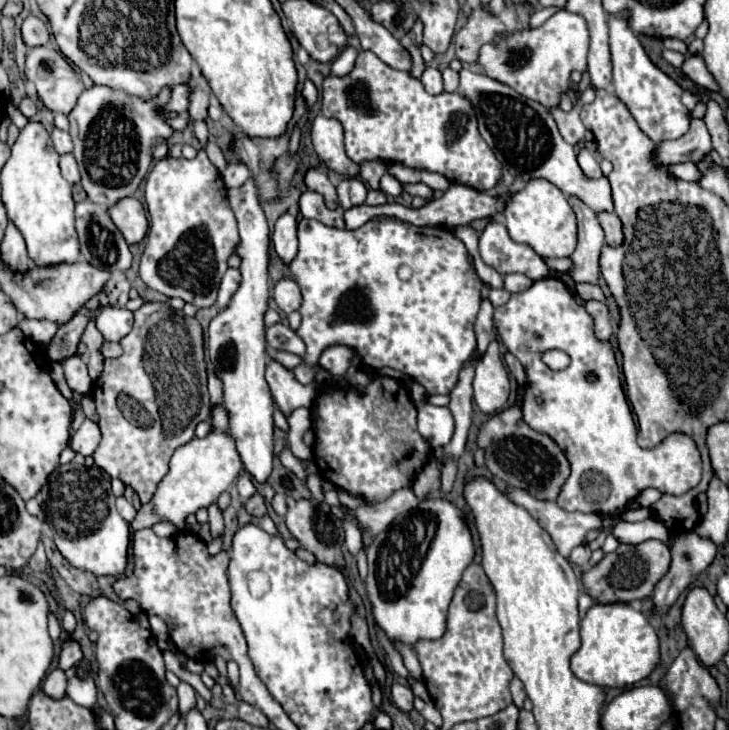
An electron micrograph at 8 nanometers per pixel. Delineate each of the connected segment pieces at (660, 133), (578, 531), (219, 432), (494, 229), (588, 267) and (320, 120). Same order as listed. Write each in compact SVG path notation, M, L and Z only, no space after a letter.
M609 15L609 35L611 35L611 61L613 61L613 91L625 103L629 113L635 117L639 129L649 135L651 141L677 139L689 131L691 115L681 103L683 89L661 69L657 69L647 53L643 51L639 39L627 25L627 15Z
M521 489L507 491L509 499L517 505L525 507L531 517L539 521L539 525L551 535L563 557L569 557L571 549L585 543L585 535L591 529L601 527L601 515L595 513L567 513L553 501L533 499L529 493Z
M215 407L211 411L211 425L213 431L205 439L193 439L173 453L169 462L169 473L159 483L153 499L141 505L135 519L131 521L133 531L153 527L159 521L169 521L177 527L179 533L187 533L189 529L185 527L185 517L197 513L201 507L209 507L219 499L223 491L231 487L243 463L233 439L227 435L227 411L223 407Z
M491 221L479 237L479 255L485 265L493 267L499 275L523 273L531 281L545 279L549 275L547 263L529 247L515 243L507 227Z
M569 197L569 203L577 215L577 249L571 255L575 267L569 271L575 283L591 283L597 285L601 269L599 269L599 255L601 247L605 245L603 229L597 221L597 215L577 197Z
M317 115L311 127L311 141L327 169L345 177L359 177L359 165L353 163L343 147L343 127L337 119Z

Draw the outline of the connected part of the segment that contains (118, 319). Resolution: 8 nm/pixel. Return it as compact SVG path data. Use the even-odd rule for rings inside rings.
M107 307L107 309L101 309L95 321L105 341L121 341L131 331L133 313L127 309Z

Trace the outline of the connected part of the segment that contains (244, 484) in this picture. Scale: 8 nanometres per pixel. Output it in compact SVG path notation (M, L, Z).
M245 471L237 477L237 489L239 489L239 495L241 495L243 501L247 501L249 497L253 497L253 495L257 493L257 489L255 489L251 477L249 477Z

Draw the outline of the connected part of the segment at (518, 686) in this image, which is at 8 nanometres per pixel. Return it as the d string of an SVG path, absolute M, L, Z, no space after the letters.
M513 677L511 679L511 693L513 693L513 703L521 709L523 707L523 701L525 701L525 689L523 689L523 683L517 679L517 677Z

